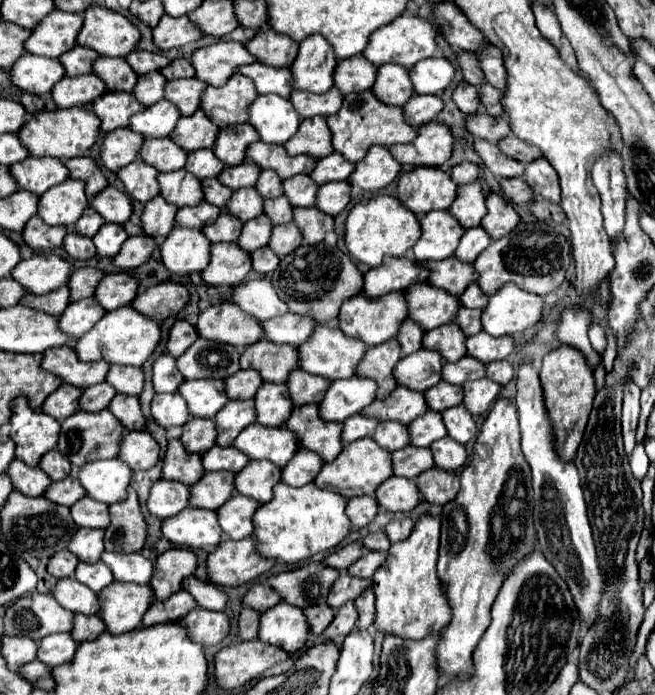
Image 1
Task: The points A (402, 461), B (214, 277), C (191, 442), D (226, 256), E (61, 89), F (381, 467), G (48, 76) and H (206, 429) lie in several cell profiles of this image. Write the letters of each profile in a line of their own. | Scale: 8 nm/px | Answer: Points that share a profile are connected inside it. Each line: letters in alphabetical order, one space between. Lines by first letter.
A
B D
C H
E
F
G

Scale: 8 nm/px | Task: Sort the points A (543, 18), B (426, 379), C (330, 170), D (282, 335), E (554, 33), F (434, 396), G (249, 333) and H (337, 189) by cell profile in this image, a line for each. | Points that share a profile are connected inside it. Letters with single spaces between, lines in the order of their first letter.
A E
B
C
D
F
G
H

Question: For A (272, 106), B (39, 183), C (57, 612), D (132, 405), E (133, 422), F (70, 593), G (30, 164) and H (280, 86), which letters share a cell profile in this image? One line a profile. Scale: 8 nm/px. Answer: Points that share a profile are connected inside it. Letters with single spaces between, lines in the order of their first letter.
A
B G
C
D E
F
H

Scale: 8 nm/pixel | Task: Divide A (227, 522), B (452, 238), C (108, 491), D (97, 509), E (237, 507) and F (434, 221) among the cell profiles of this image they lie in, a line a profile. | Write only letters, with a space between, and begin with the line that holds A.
A E
B F
C
D

